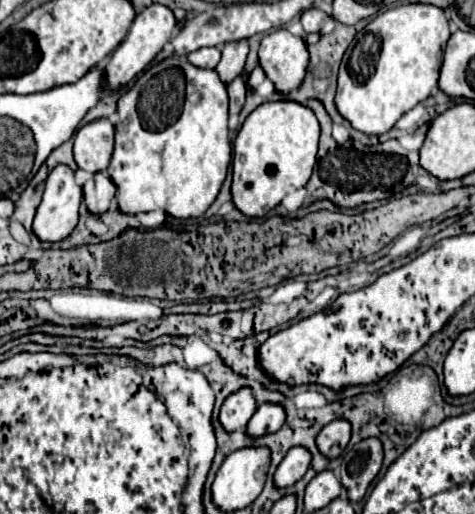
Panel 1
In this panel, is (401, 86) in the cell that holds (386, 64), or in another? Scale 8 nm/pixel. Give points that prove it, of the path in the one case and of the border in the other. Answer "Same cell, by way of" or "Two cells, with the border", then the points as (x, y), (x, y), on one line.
Same cell, by way of (398, 72)

